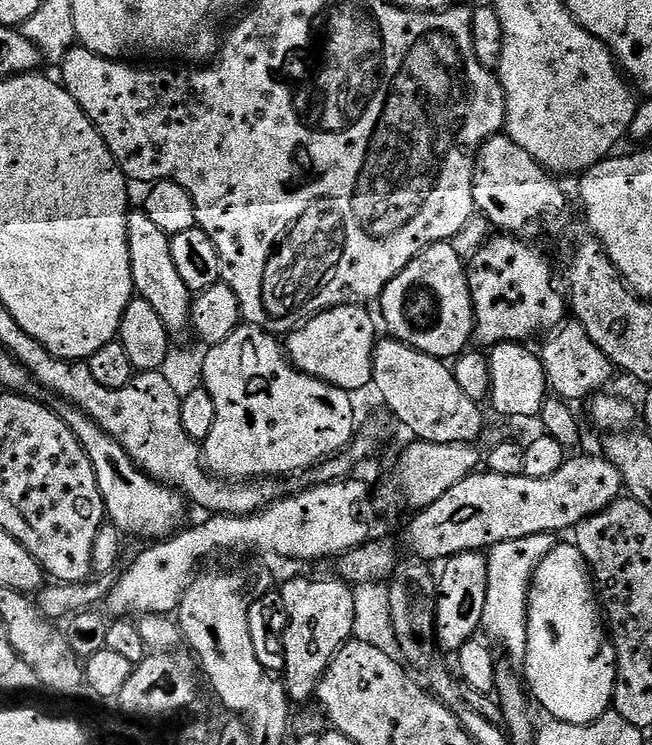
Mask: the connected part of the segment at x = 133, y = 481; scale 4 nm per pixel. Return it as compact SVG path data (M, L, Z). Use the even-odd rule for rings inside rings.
M60 402L54 411L60 415L62 422L70 426L74 438L84 447L84 453L94 466L98 478L98 490L104 499L104 510L107 519L125 537L141 536L144 542L159 542L175 533L184 520L186 500L181 493L168 485L152 480L142 472L137 464L126 454L114 438L107 436L87 414L72 404Z

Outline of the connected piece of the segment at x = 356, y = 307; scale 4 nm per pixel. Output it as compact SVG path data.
M349 302L340 304L336 308L327 308L317 316L311 316L296 331L289 332L286 337L286 355L292 365L299 372L318 378L335 388L341 388L343 392L349 394L357 394L356 392L362 391L364 387L369 387L372 384L372 357L376 351L378 335L376 336L376 324L372 321L371 314L364 308L367 307L360 302Z

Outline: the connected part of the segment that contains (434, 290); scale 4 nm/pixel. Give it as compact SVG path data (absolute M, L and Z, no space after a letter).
M441 242L422 250L389 282L386 290L380 295L378 307L384 315L384 324L388 327L389 337L416 351L421 351L422 354L434 356L440 361L451 361L473 343L476 319L472 309L472 295L468 289L466 260L458 254L455 243Z

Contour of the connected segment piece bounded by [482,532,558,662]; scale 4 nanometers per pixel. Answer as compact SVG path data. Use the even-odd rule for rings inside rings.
M543 532L526 538L514 538L487 549L488 585L486 586L486 610L482 614L482 628L489 641L497 640L512 662L523 661L527 650L528 590L532 576L542 558L556 547L555 535Z

